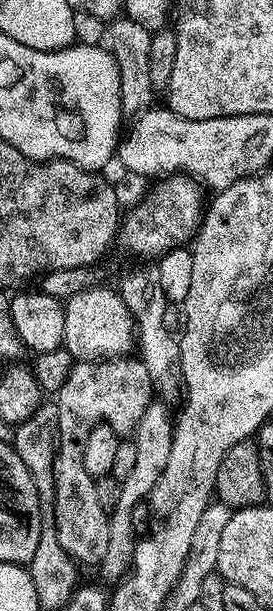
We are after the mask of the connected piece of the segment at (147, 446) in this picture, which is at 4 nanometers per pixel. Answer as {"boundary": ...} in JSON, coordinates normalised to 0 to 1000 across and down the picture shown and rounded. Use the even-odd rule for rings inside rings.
{"boundary":[[[560,655],[535,674],[520,674],[520,687],[505,687],[491,715],[491,768],[440,791],[432,825],[403,838],[410,848],[396,854],[396,882],[381,887],[381,908],[366,913],[366,939],[388,951],[425,956],[484,930],[484,912],[498,902],[505,876],[484,856],[484,840],[498,828],[538,817],[542,807],[579,792],[579,779],[608,766],[608,753],[623,746],[623,727],[637,702],[634,682],[615,681],[619,666],[597,656]]]}

